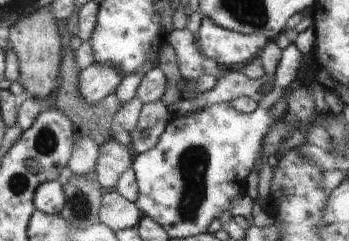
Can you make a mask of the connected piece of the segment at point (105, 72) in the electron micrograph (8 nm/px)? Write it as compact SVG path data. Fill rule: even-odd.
M96 62L82 70L81 92L89 104L98 104L108 94L115 93L121 84L121 74L107 64Z

